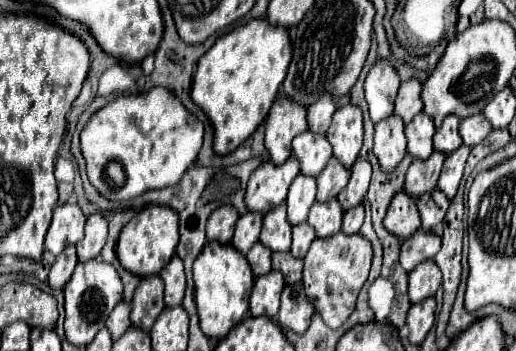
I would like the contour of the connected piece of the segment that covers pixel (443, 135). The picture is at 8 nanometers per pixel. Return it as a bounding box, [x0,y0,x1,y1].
[433,116,463,154]

